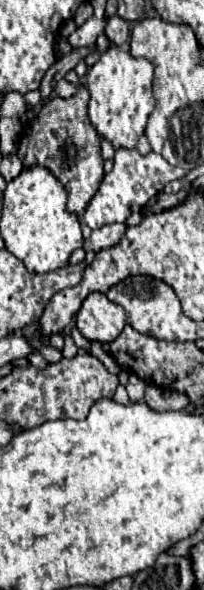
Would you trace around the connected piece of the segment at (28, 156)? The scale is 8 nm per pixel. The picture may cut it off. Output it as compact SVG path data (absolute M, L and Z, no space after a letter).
M78 84L76 94L70 98L52 98L48 100L42 110L38 112L32 126L26 130L22 138L22 146L18 148L18 158L22 160L24 168L40 164L54 172L54 176L62 182L68 192L68 212L82 214L96 194L104 170L102 170L102 156L100 156L100 136L88 122L88 100L90 94L84 86Z

